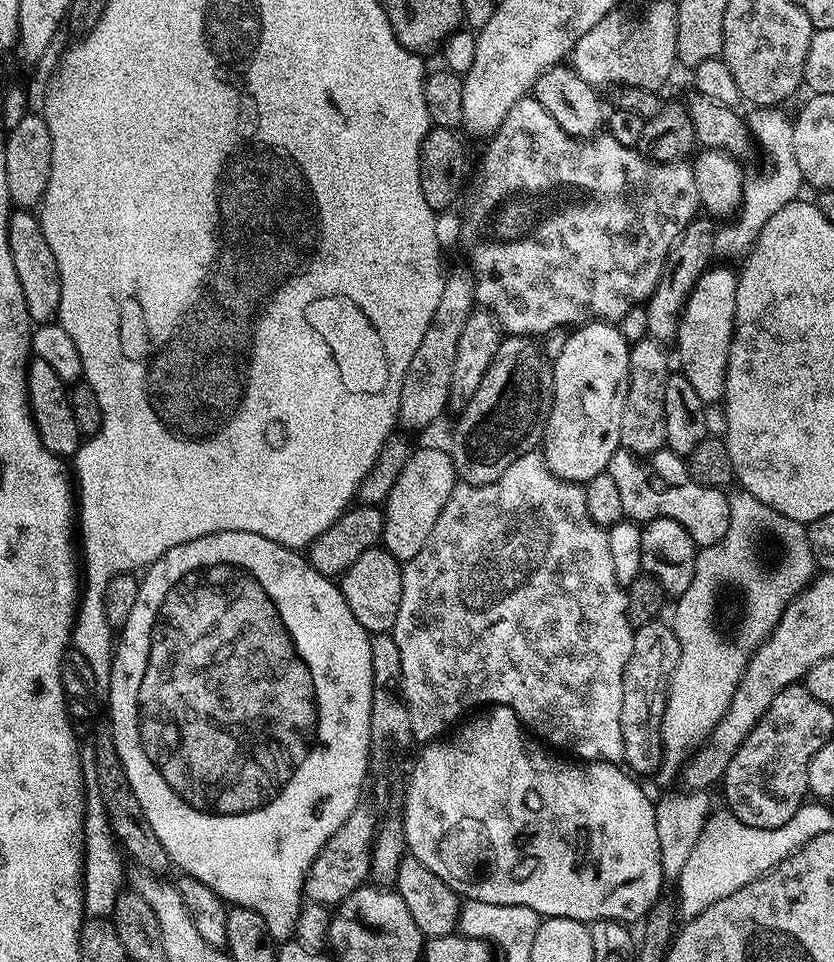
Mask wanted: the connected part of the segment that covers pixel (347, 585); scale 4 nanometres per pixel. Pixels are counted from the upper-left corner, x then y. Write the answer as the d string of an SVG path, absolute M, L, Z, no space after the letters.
M382 546L366 550L366 554L358 557L358 562L345 570L339 577L338 587L346 598L346 606L350 606L350 614L358 618L358 622L369 634L378 632L391 633L394 622L398 618L398 606L402 602L401 561L396 560Z

